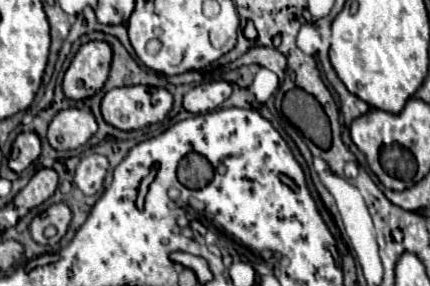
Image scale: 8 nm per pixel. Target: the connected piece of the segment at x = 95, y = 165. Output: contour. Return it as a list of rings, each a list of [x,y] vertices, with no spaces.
[[[98,153],[86,155],[76,167],[74,185],[84,195],[94,195],[94,193],[98,193],[102,189],[106,171],[108,171],[108,159],[104,155],[98,155]]]

